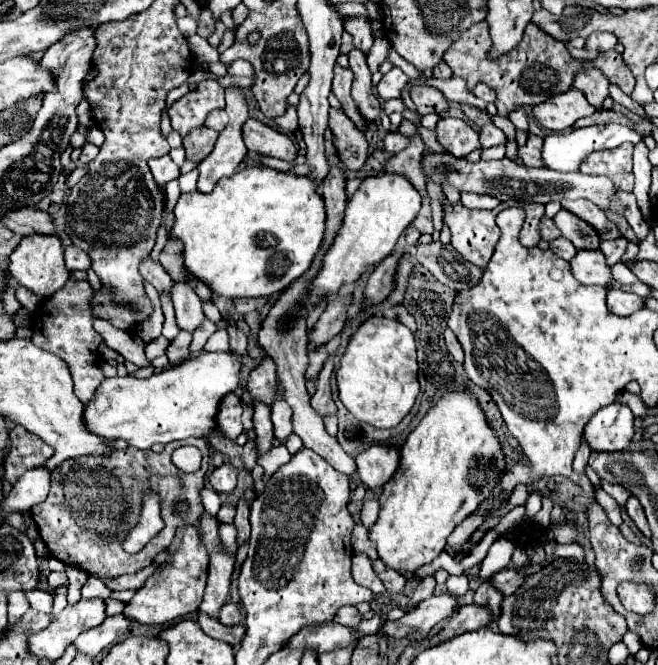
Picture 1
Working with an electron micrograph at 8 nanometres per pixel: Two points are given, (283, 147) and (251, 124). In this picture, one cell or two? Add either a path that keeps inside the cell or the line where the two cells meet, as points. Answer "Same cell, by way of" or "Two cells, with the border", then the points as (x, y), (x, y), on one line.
Same cell, by way of (267, 133)

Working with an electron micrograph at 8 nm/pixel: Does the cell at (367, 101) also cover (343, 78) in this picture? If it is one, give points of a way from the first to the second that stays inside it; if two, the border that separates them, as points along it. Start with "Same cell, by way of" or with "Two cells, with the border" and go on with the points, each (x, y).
Two cells, with the border (349, 68), (354, 73), (351, 94), (357, 105), (357, 110), (361, 113), (362, 119), (365, 119), (367, 123)

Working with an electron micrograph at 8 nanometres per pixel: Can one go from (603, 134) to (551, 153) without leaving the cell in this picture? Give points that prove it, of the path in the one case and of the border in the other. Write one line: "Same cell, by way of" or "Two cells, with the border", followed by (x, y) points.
Same cell, by way of (586, 139)

